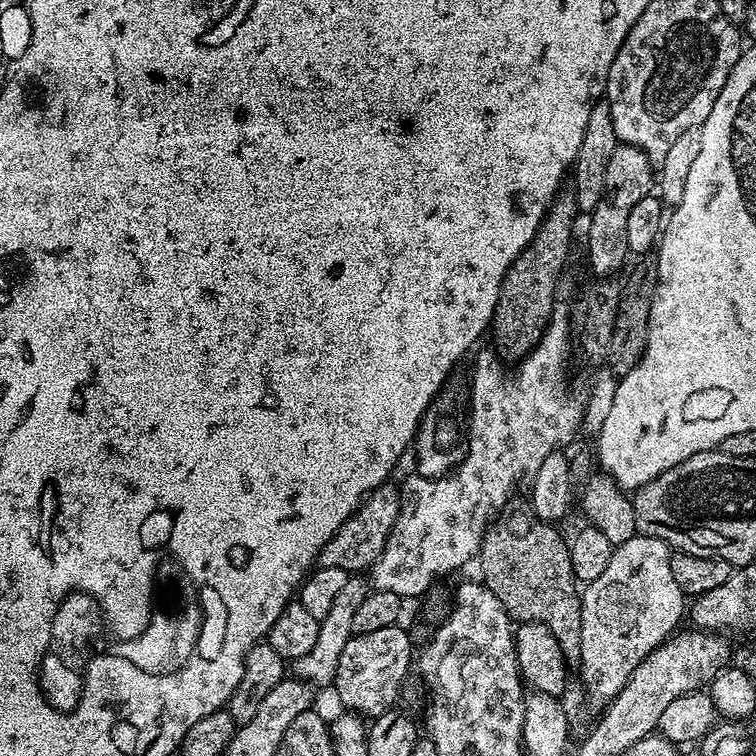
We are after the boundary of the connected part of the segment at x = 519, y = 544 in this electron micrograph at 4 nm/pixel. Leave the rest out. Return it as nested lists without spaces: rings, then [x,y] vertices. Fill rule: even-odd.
[[[527,511],[524,512],[501,515],[485,532],[478,553],[479,575],[494,598],[502,602],[513,621],[520,624],[538,622],[546,626],[546,630],[554,634],[565,661],[579,661],[582,646],[582,592],[572,569],[569,541],[560,537],[556,529],[559,527],[548,522],[534,522],[533,517]]]

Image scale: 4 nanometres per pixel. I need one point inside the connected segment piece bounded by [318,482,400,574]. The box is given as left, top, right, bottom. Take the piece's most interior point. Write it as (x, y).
(357, 545)

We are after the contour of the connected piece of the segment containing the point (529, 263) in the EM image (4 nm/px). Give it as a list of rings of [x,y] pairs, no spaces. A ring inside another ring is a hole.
[[[570,186],[561,187],[548,205],[548,213],[538,226],[536,236],[528,243],[526,250],[514,258],[500,287],[496,312],[492,315],[491,335],[496,335],[495,351],[501,361],[519,362],[542,338],[553,309],[557,307],[556,283],[568,256],[568,243],[572,240],[572,223],[578,217],[576,192]]]

